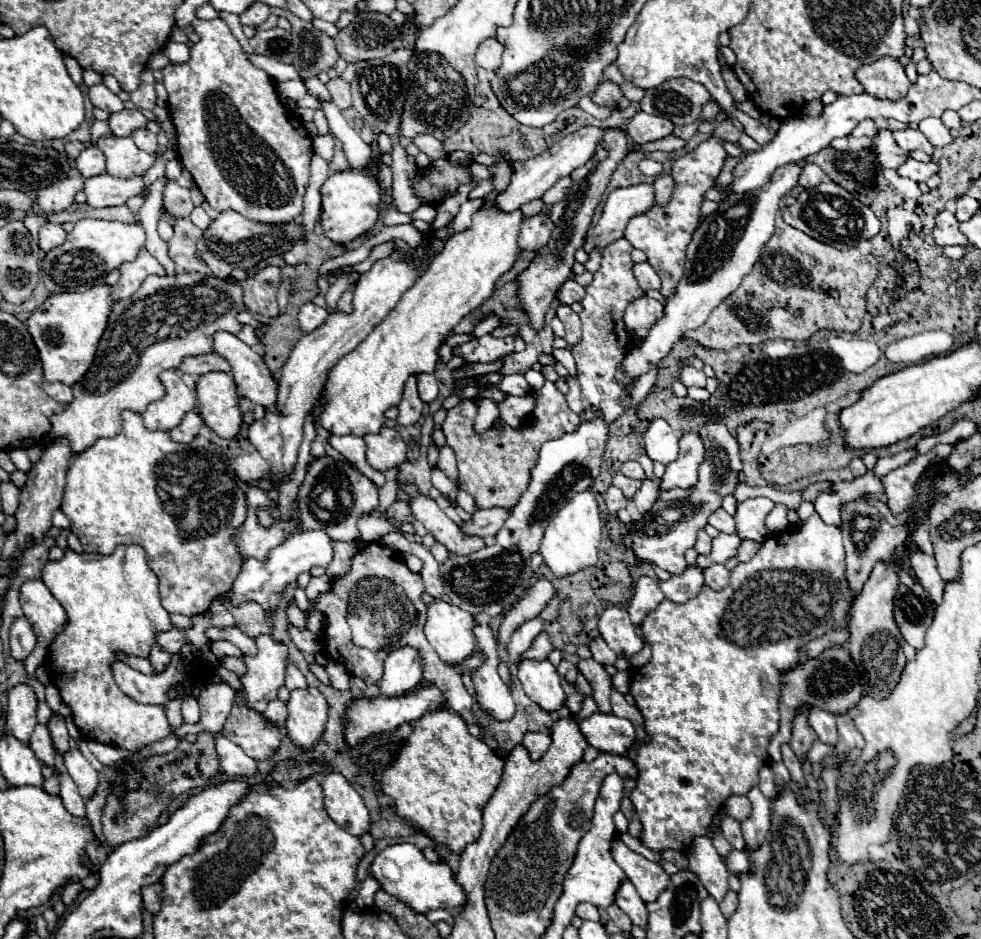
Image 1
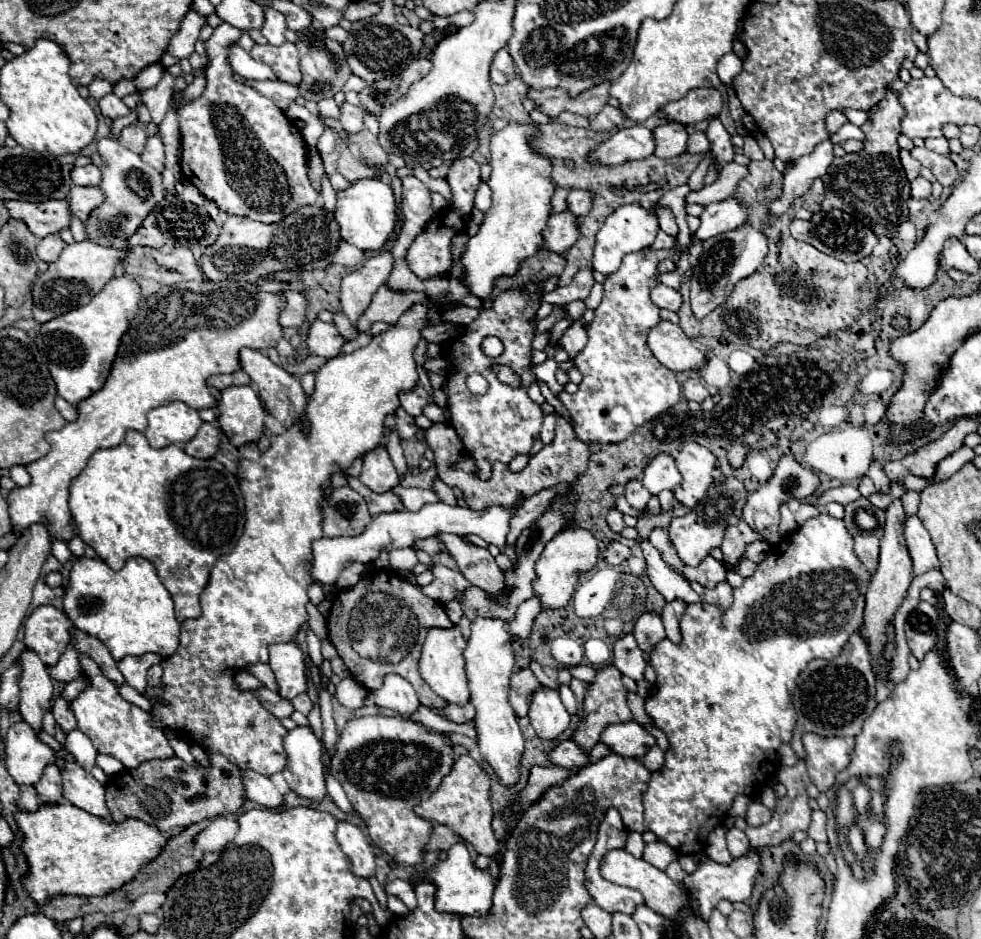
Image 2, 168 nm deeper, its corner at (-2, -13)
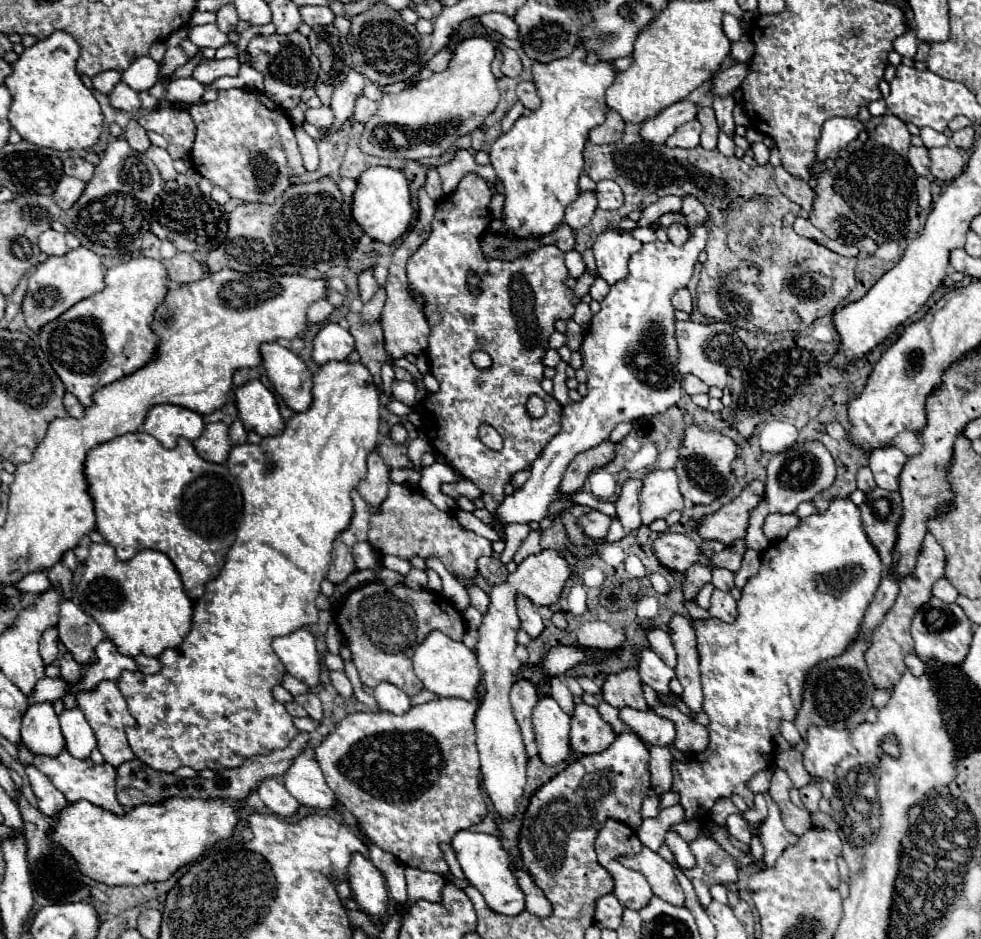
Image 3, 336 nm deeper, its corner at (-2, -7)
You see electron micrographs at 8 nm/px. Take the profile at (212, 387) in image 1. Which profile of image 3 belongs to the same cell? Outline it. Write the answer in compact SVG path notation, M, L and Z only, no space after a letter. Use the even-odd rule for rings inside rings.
M252 381L236 389L236 407L246 431L256 431L262 437L280 435L284 431L278 401L260 381Z

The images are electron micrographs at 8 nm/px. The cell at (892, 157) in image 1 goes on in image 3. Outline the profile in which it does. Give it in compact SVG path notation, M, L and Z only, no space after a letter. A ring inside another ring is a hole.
M910 147L908 151L908 161L914 167L914 171L922 177L926 177L930 173L930 157L928 157L928 149L926 147Z

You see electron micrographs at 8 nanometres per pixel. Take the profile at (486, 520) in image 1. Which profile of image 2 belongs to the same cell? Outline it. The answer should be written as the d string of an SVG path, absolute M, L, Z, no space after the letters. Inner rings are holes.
M556 485L552 489L544 489L528 499L524 499L524 503L512 513L510 517L510 531L506 537L506 547L512 547L516 537L528 527L532 525L532 521L536 521L536 517L540 517L540 513L544 513L544 509L548 507L548 501L552 497L556 497L556 493L564 493L564 489L568 489L568 485Z

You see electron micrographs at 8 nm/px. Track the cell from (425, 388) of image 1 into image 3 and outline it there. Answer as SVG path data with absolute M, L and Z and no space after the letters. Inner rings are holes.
M394 379L392 381L392 395L400 403L412 407L414 401L416 401L416 385L410 383L410 381L398 381L398 379Z

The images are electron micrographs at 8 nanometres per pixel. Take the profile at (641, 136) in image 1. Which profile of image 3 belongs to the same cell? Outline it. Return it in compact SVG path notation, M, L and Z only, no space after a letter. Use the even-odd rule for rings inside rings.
M694 119L692 123L684 123L676 129L676 133L672 137L668 137L666 145L668 147L684 147L684 149L694 149L700 145L700 133L702 133L702 125Z

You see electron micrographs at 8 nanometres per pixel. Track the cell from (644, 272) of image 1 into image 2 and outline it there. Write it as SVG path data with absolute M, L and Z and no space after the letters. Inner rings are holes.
M656 285L652 287L650 291L650 299L654 305L658 307L664 307L664 309L670 309L670 311L678 311L680 305L682 305L682 297L676 289L670 289L670 287L664 287L664 285Z

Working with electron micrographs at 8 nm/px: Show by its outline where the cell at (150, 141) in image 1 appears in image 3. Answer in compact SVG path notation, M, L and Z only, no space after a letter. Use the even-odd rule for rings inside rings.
M150 147L148 151L146 151L146 157L150 159L150 161L154 161L154 165L158 167L158 171L160 171L160 175L162 175L162 179L164 181L170 181L170 179L174 179L178 173L176 173L176 169L174 169L174 161L172 161L172 157L168 155L168 151L166 149L160 149L160 147Z

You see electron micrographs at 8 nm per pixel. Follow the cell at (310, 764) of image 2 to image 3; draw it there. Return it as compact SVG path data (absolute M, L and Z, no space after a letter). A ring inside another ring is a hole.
M306 747L290 765L284 775L284 785L292 797L296 797L302 805L314 809L332 809L334 793L326 785L324 775L314 761L314 749Z

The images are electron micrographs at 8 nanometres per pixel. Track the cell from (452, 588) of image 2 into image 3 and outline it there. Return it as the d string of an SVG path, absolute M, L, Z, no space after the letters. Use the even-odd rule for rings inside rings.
M472 585L470 589L468 589L468 593L470 593L470 601L472 601L472 607L476 607L482 615L488 611L488 603L490 603L490 599L486 597L486 593L480 589L480 587L476 587L476 585Z

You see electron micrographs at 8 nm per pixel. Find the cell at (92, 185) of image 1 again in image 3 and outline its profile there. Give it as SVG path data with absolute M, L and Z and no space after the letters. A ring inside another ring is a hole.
M64 175L54 189L54 201L66 211L68 207L72 207L72 203L76 203L76 199L80 197L80 191L84 191L84 187L86 187L84 181Z

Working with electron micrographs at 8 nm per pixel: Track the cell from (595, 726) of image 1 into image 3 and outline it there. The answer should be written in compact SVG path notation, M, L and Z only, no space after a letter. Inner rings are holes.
M624 707L620 709L620 717L630 727L630 731L640 735L648 745L672 745L676 739L674 721L660 717L654 709L638 711Z

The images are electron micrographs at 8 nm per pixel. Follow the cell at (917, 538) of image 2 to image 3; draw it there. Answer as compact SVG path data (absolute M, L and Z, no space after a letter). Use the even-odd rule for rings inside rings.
M928 533L924 537L924 543L922 543L922 549L918 553L918 559L916 559L916 567L910 575L904 577L904 583L900 583L900 595L896 597L896 603L892 605L892 609L884 615L882 623L872 631L870 635L870 647L866 649L864 653L864 659L866 659L866 665L868 665L868 671L870 671L870 677L876 685L876 689L886 689L892 693L894 685L900 681L900 677L904 675L906 667L904 667L904 657L910 655L910 653L916 653L914 651L914 641L912 641L912 635L910 635L910 625L912 625L912 619L916 615L916 611L930 601L932 597L932 587L934 583L944 577L944 551L942 547L936 543L936 539Z

